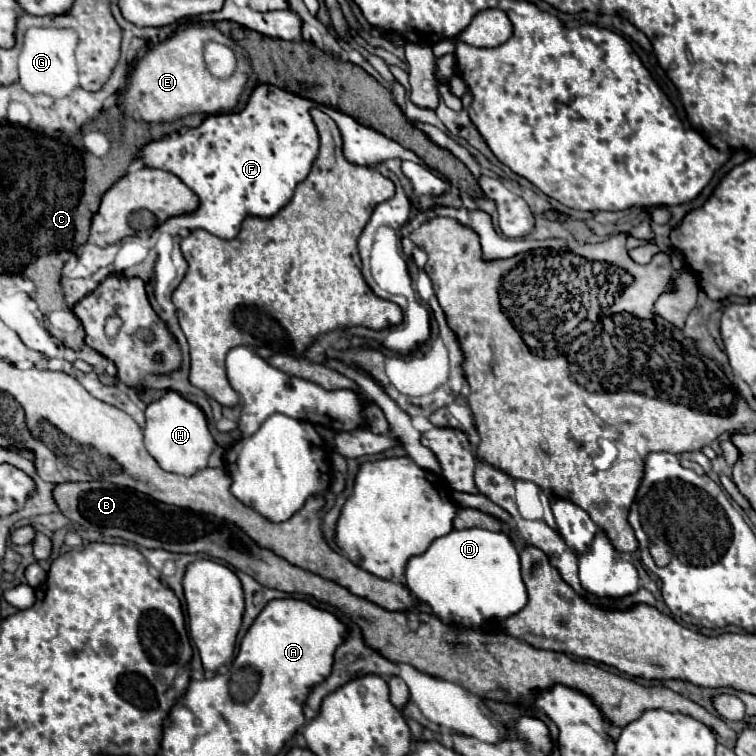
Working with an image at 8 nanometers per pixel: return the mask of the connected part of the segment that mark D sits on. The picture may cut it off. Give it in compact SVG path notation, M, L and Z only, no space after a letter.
M453 529L451 533L435 539L423 555L415 555L407 561L405 587L421 603L427 603L433 613L451 627L463 629L487 629L489 623L501 623L507 617L519 613L527 603L527 589L521 579L519 549L515 547L507 531L487 531L487 529Z

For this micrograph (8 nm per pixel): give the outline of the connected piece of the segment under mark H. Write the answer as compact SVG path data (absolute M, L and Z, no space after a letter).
M169 391L145 409L145 417L145 447L161 469L181 475L193 475L197 469L207 467L207 459L211 455L211 449L215 447L215 441L207 429L205 415L197 405L189 403L179 393Z

